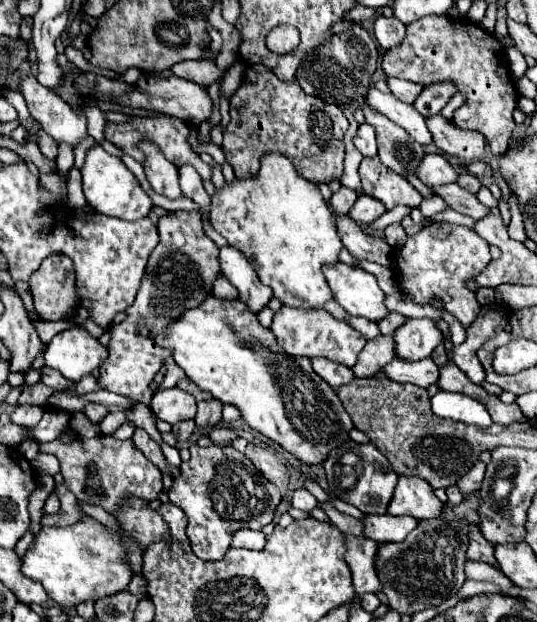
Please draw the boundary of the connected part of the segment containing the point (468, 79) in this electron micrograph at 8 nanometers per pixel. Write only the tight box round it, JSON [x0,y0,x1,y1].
[382,17,518,155]

